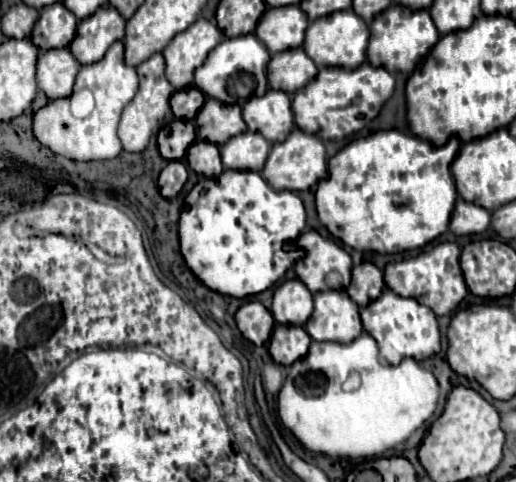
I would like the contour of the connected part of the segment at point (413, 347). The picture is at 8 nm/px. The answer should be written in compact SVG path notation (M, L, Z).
M384 288L380 298L360 308L360 316L364 330L378 342L380 356L392 366L398 366L402 358L424 362L426 358L440 352L440 330L436 314L432 314L432 310L428 310L426 306L420 306L414 298L400 298L392 290Z

